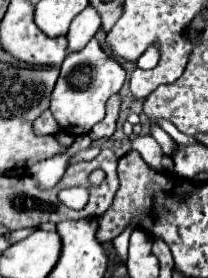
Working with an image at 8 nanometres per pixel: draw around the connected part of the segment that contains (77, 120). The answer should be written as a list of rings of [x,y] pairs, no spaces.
[[[92,38],[86,44],[86,48],[82,48],[80,52],[68,54],[66,60],[62,62],[60,78],[50,96],[50,112],[54,114],[54,120],[62,130],[68,130],[76,136],[90,132],[92,126],[104,118],[106,100],[122,88],[124,78],[126,78],[124,68],[116,60],[106,56],[100,44]]]

